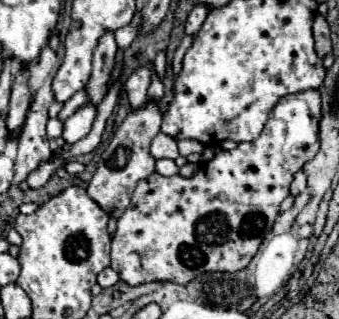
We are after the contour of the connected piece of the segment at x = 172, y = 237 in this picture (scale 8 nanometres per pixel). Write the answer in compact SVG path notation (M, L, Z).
M303 90L281 98L271 110L269 122L273 126L265 126L257 140L241 142L235 150L221 150L209 164L199 166L191 178L179 174L165 178L153 172L137 184L131 204L117 220L117 230L111 240L111 268L123 282L129 286L153 280L187 284L205 272L239 272L251 262L261 240L273 228L279 204L289 194L295 172L301 170L305 162L313 160L319 150L319 90Z

